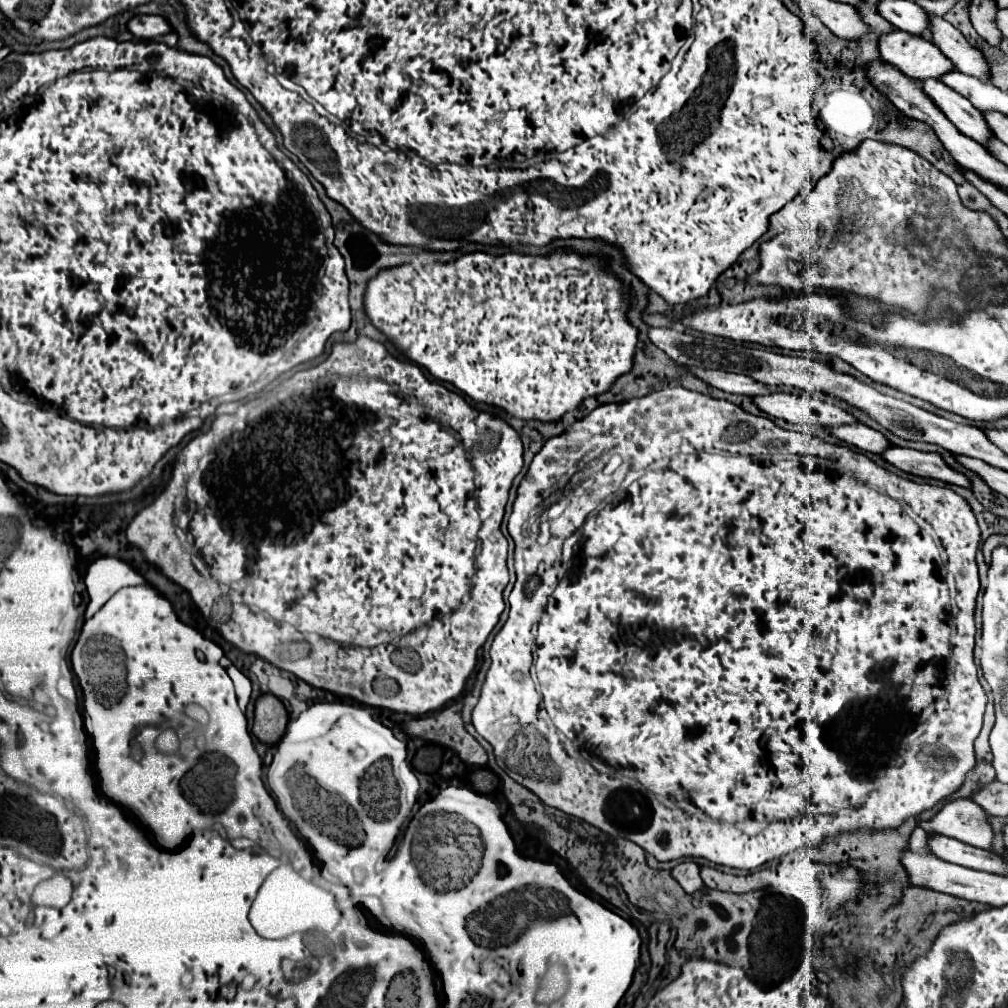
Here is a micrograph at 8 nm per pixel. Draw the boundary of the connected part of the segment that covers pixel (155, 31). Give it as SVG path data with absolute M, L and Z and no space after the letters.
M137 15L129 21L127 27L137 39L155 39L155 37L171 33L173 29L169 21L163 19L161 15Z

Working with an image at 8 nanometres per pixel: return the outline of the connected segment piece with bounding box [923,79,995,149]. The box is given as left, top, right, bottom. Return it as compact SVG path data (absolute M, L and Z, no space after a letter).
M927 79L923 81L923 91L933 99L933 103L949 117L949 121L969 139L977 141L987 149L987 143L995 137L993 131L989 129L983 113L975 111L973 105L965 97L959 97L953 89L947 89L941 81Z

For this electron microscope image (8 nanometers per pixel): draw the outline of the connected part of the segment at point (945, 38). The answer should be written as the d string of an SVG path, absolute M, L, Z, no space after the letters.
M931 15L931 23L933 23L931 41L941 49L945 57L949 57L955 69L959 69L969 77L977 77L979 81L991 79L983 53L977 47L969 45L969 41L963 37L963 33L959 33L959 29L955 29L943 17L935 17L935 15Z

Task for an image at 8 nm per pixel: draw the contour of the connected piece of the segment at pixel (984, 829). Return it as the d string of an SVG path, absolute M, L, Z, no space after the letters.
M957 799L949 801L931 821L919 821L919 827L923 827L927 833L933 831L939 835L947 835L979 849L991 849L993 827L987 817L991 815L983 811L983 807L975 801Z

